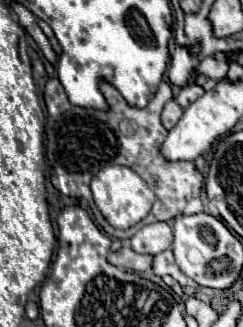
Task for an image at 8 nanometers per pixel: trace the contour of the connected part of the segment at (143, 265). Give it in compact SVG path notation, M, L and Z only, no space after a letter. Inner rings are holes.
M124 245L122 249L118 251L112 251L108 255L108 261L116 267L122 267L122 269L130 269L130 271L148 271L152 267L152 259L150 255L140 255L136 251L132 251L128 245Z

